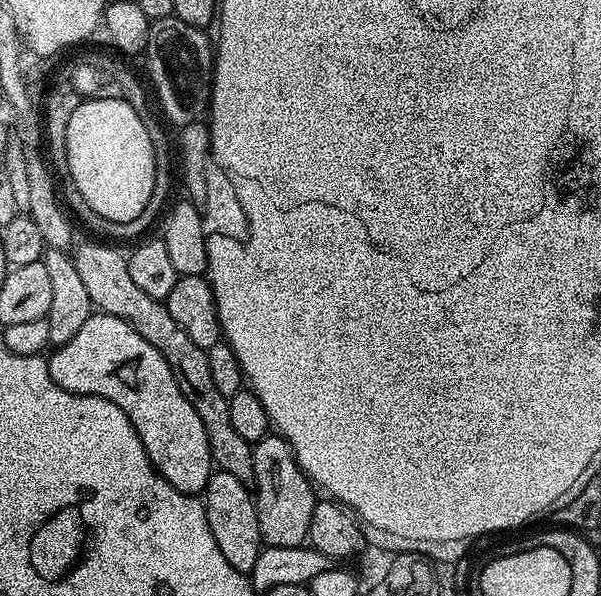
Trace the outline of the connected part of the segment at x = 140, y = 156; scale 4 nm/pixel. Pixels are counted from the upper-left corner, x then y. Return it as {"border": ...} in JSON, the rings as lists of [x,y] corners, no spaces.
{"border":[[[86,99],[78,102],[71,113],[71,121],[67,121],[65,148],[67,149],[67,165],[69,166],[71,177],[79,189],[79,193],[84,193],[85,199],[89,203],[93,203],[93,207],[97,207],[97,211],[101,211],[101,215],[109,215],[109,219],[129,219],[129,215],[137,215],[137,211],[141,211],[141,207],[145,207],[148,202],[154,202],[153,190],[155,189],[156,175],[155,153],[152,149],[151,137],[148,136],[145,122],[146,120],[143,118],[142,112],[136,111],[131,105],[121,99]]]}

